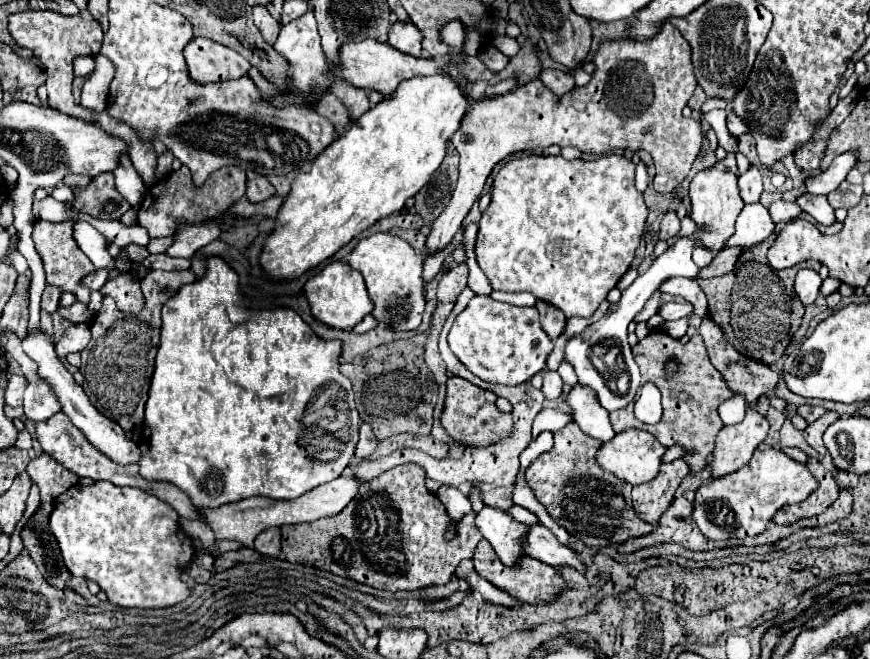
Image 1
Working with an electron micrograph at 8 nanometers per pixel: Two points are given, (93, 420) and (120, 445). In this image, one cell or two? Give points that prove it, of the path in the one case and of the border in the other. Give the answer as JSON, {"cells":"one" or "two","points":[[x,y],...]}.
{"cells":"one","points":[[103,438]]}

